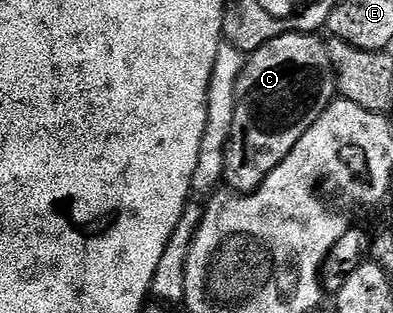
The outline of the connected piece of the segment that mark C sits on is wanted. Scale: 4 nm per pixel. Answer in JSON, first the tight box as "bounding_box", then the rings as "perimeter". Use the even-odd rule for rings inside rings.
{"bounding_box":[223,33,339,193],"perimeter":[[[286,33],[279,37],[275,37],[267,45],[263,45],[246,58],[245,68],[239,77],[239,81],[235,85],[235,93],[233,94],[233,106],[231,108],[231,116],[233,115],[233,120],[229,123],[229,140],[224,140],[223,143],[225,148],[225,174],[223,176],[223,183],[228,190],[236,191],[238,193],[248,193],[254,191],[256,187],[260,187],[262,181],[264,181],[271,173],[271,169],[275,169],[275,165],[279,165],[284,161],[291,153],[291,149],[295,149],[295,145],[303,137],[303,133],[307,133],[307,129],[316,121],[318,115],[320,115],[321,112],[326,111],[329,104],[332,103],[334,99],[338,98],[339,79],[337,83],[337,75],[333,72],[333,70],[335,70],[335,64],[330,48],[327,46],[327,43],[325,47],[325,43],[321,38],[322,36],[317,33],[312,35]]]}

